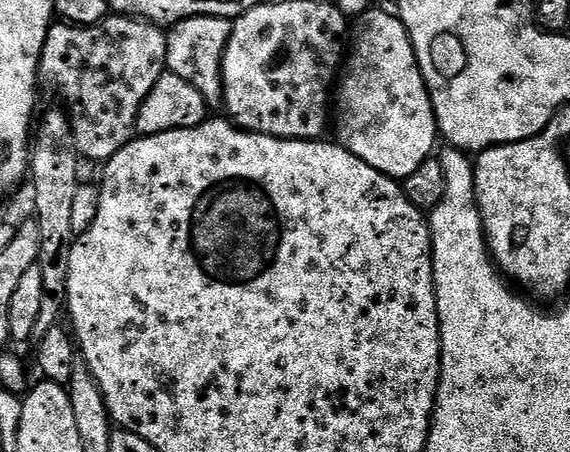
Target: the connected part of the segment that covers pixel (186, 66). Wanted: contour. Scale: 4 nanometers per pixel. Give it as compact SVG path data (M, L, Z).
M195 16L182 22L176 22L167 34L167 60L165 61L168 73L183 76L187 84L191 84L199 96L203 96L206 107L220 107L225 101L223 92L223 56L233 31L233 22L227 18L215 16Z

